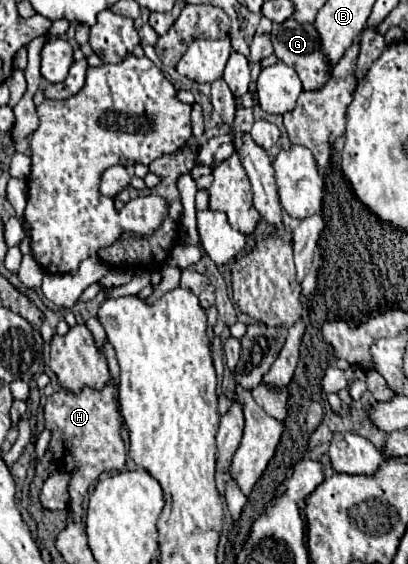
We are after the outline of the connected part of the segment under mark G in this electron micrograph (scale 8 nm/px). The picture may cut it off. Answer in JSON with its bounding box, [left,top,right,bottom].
[270,18,332,92]

